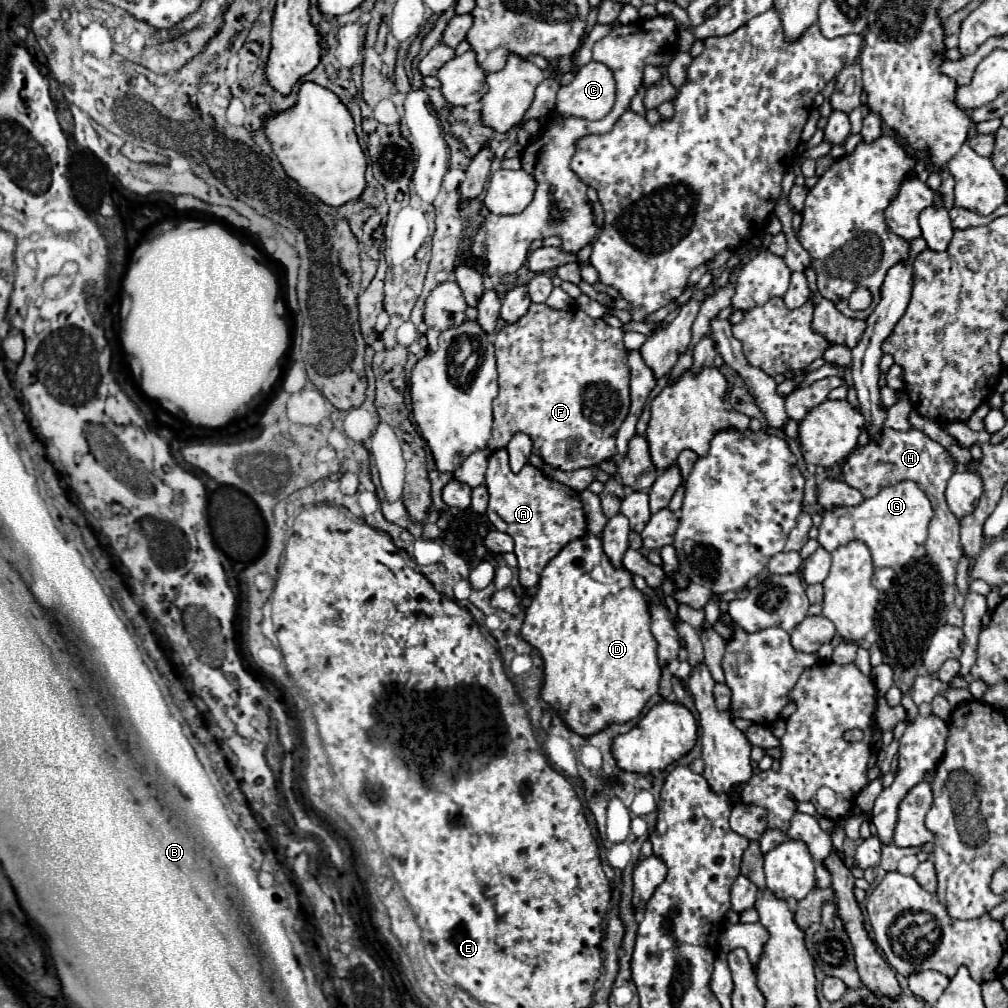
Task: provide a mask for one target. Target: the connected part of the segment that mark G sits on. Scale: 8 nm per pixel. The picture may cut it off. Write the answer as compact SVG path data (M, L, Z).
M897 482L885 486L877 496L863 500L859 506L837 506L823 514L818 529L818 542L827 552L845 546L853 540L861 540L873 558L875 568L901 568L915 556L915 546L921 546L927 536L927 526L933 516L931 502L913 482Z

